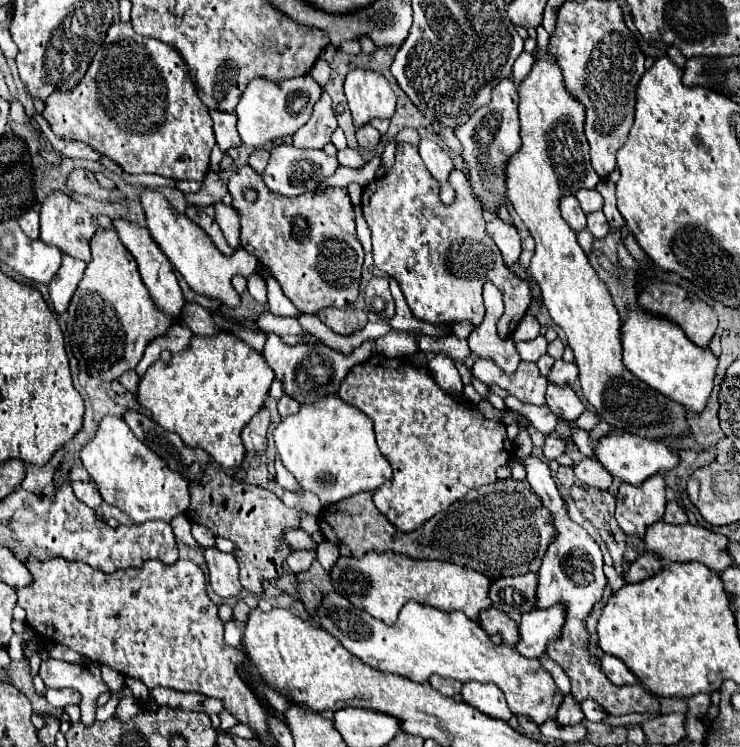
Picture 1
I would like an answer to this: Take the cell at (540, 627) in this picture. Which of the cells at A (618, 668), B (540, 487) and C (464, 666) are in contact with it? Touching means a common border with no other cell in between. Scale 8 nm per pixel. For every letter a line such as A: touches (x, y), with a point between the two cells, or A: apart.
A: apart
B: touches (560, 628)
C: touches (523, 655)

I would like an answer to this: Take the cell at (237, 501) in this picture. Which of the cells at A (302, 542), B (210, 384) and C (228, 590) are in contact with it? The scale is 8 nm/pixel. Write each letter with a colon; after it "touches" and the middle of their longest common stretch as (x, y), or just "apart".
A: touches (283, 533)
B: touches (218, 464)
C: touches (238, 571)

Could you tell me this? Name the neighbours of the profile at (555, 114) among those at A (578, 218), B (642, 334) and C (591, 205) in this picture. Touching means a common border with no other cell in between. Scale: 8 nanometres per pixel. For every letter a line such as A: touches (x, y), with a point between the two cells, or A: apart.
A: touches (562, 216)
B: touches (640, 378)
C: touches (585, 188)

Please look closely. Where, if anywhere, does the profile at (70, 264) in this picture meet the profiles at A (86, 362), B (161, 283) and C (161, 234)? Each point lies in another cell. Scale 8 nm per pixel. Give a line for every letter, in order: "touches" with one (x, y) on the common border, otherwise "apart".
A: touches (75, 289)
B: apart
C: apart

